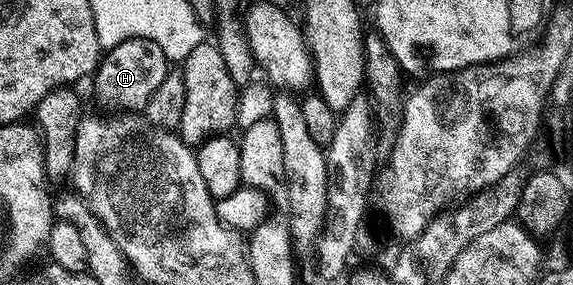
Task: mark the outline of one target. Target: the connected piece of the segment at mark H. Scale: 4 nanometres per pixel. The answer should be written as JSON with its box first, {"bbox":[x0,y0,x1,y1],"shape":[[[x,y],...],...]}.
{"bbox":[92,39,168,113],"shape":[[[129,39],[128,41],[120,41],[120,45],[109,48],[103,54],[98,70],[92,76],[94,87],[98,90],[98,99],[106,107],[111,107],[114,113],[138,113],[145,108],[148,97],[152,97],[152,93],[156,93],[156,88],[160,85],[160,81],[164,81],[168,70],[168,60],[164,57],[164,49],[160,49],[160,45],[156,45],[156,41],[148,41],[147,39]]]}

